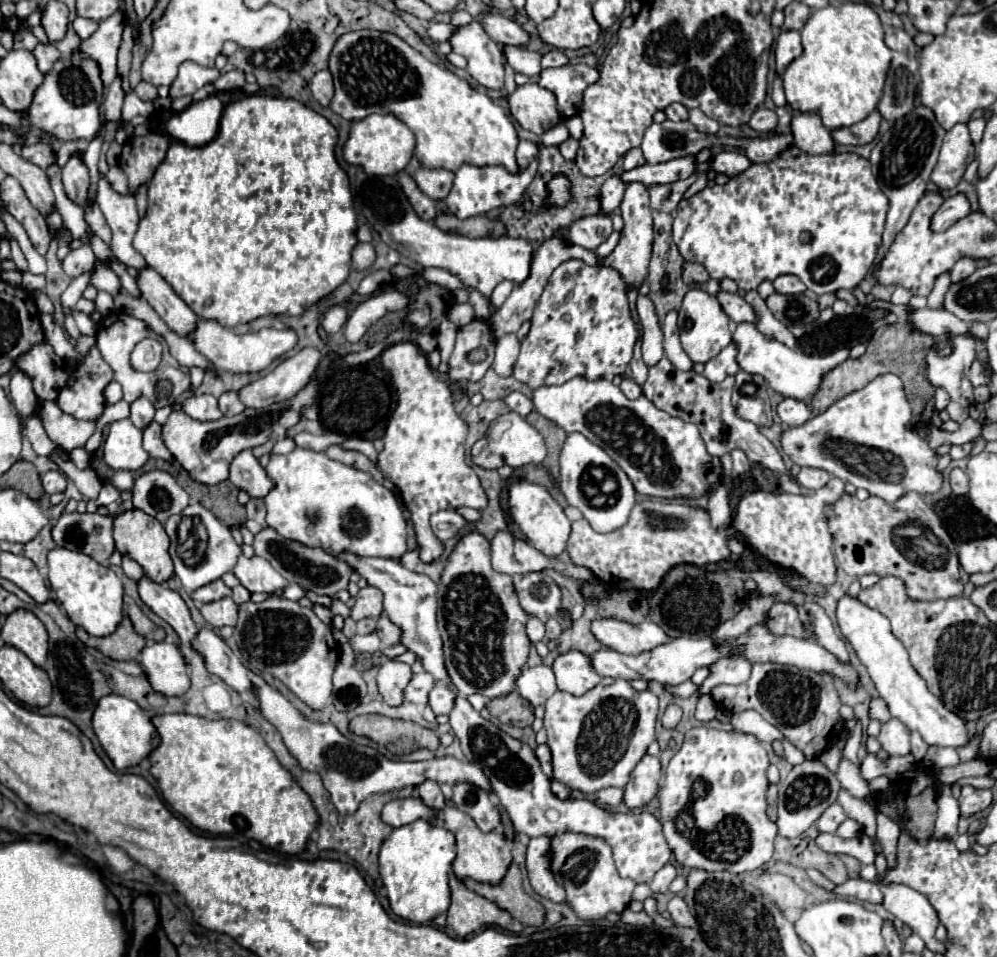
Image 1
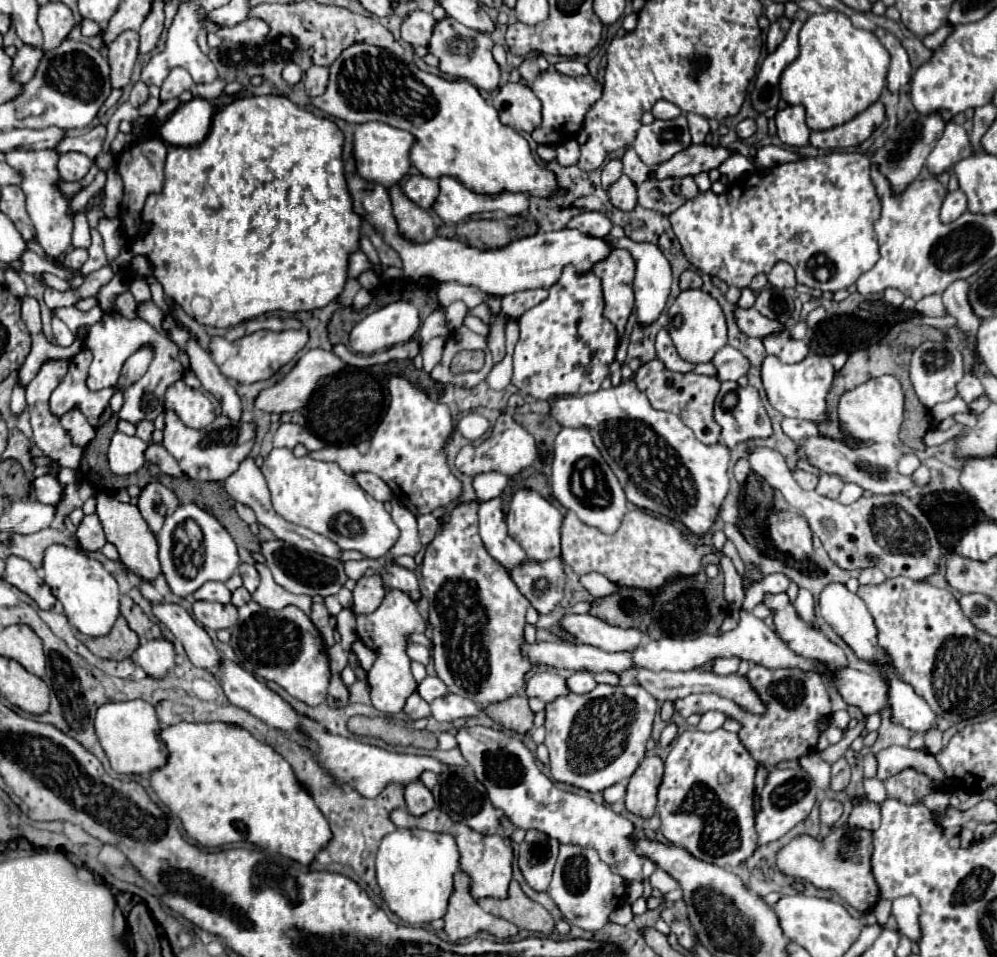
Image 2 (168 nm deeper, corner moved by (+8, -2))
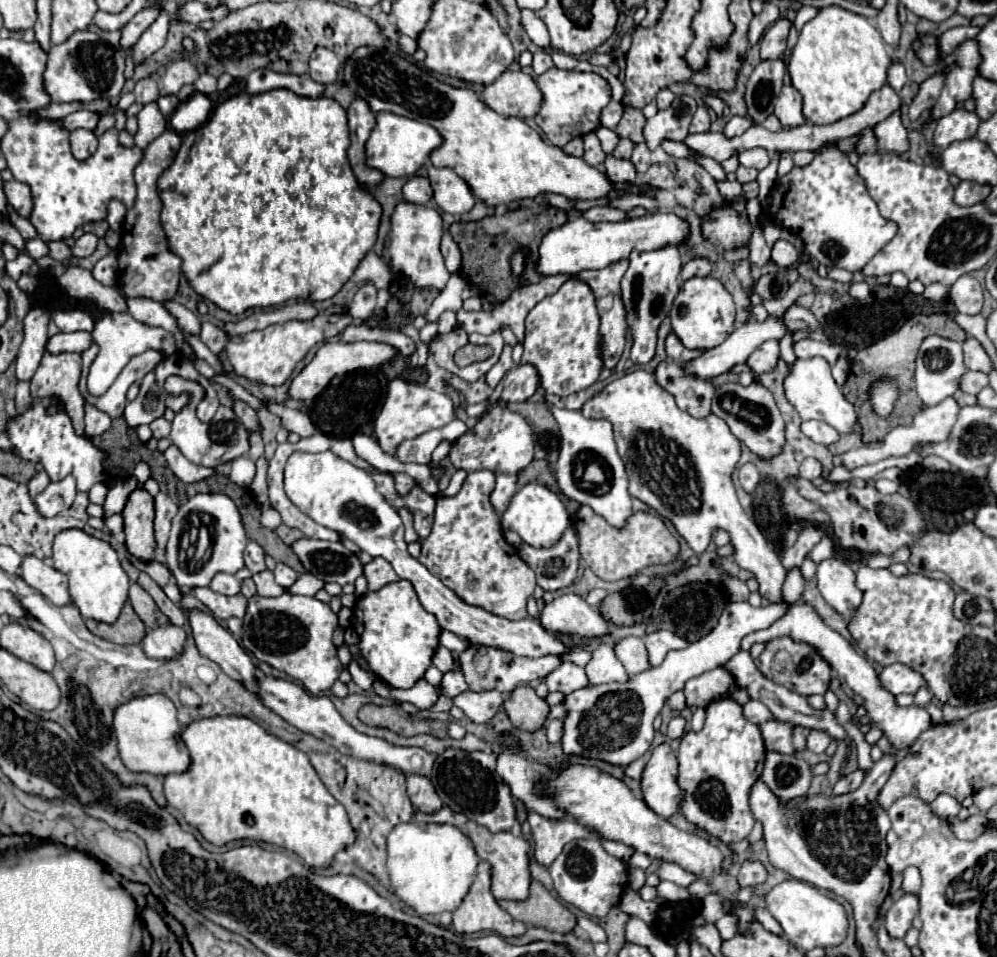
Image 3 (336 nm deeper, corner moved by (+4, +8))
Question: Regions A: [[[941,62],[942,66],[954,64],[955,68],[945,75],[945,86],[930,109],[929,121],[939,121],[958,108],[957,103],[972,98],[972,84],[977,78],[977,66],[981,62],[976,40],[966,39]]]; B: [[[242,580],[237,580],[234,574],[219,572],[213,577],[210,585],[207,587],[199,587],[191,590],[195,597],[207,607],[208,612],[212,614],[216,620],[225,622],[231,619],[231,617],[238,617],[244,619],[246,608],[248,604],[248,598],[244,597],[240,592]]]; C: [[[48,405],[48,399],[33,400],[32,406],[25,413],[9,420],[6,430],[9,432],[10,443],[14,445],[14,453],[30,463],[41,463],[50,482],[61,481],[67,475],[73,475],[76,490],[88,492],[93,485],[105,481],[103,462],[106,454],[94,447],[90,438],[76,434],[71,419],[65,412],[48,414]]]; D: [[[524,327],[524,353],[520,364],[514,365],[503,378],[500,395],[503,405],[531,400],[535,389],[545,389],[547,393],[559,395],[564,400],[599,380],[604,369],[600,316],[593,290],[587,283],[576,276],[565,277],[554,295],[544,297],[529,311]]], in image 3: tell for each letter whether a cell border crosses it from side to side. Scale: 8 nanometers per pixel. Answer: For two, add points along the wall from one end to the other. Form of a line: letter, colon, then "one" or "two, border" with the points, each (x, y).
A: one
B: two, border (208, 586), (222, 594), (232, 595), (240, 592)
C: one
D: two, border (520, 364), (527, 363), (534, 368), (538, 376), (539, 388)

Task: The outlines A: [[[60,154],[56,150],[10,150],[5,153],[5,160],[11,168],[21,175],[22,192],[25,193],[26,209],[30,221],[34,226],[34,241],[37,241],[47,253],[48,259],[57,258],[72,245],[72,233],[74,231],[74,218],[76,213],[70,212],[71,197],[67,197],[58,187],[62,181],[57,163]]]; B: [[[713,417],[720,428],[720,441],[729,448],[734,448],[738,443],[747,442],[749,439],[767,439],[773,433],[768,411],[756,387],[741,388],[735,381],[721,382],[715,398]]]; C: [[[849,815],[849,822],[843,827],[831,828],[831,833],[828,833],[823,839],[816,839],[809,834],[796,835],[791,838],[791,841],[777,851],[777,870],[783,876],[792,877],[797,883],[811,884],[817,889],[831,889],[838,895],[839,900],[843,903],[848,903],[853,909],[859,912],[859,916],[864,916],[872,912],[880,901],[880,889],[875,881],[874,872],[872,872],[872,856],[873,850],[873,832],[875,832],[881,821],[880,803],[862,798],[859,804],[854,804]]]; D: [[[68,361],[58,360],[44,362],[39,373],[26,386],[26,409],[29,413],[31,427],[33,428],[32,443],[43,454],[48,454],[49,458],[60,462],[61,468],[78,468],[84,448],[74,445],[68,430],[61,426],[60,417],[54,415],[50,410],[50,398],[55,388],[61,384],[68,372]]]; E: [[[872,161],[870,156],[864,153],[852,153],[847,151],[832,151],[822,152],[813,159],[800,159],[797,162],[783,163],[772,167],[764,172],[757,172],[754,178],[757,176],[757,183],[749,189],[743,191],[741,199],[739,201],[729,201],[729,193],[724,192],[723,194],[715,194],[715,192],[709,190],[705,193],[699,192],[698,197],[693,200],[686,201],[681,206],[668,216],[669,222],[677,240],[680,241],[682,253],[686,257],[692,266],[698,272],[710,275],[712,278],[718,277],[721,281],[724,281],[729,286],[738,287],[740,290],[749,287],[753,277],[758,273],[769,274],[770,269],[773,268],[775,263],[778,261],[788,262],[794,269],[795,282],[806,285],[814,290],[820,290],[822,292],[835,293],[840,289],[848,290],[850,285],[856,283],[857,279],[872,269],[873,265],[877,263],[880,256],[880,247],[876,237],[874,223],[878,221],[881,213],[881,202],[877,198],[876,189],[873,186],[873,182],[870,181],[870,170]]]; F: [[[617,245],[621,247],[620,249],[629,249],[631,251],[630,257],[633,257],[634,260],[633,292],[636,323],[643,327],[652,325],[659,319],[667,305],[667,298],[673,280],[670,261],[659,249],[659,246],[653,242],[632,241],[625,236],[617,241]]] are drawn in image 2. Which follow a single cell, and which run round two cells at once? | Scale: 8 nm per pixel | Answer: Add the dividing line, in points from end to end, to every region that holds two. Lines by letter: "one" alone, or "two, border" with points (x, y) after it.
A: one
B: one
C: two, border (848, 824), (860, 825), (872, 832)
D: one
E: one
F: one

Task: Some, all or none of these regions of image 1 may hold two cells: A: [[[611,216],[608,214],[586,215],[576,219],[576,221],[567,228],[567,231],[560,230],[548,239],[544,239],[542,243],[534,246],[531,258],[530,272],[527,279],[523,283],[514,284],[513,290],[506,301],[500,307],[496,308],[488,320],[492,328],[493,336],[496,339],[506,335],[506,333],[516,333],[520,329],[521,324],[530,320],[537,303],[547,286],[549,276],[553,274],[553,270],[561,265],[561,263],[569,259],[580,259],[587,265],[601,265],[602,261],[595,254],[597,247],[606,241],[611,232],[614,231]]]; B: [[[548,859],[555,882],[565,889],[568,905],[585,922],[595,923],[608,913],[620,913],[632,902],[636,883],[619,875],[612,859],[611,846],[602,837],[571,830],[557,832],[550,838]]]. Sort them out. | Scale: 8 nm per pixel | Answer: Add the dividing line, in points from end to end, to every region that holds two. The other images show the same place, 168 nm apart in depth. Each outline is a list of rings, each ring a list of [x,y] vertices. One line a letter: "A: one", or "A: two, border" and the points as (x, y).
A: two, border (567, 231), (567, 237), (575, 244), (584, 246), (594, 252)
B: one

